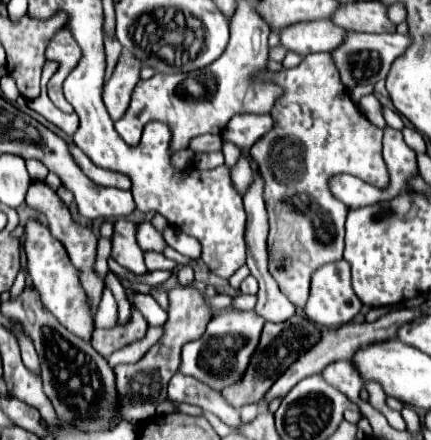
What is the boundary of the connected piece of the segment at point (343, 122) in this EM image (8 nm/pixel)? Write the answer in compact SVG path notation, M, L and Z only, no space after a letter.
M329 53L307 55L293 69L281 69L277 73L265 69L259 71L257 77L259 81L271 81L283 87L283 95L271 109L271 131L249 149L249 157L255 161L265 181L263 199L269 215L269 271L287 299L303 307L311 271L343 259L343 225L349 209L327 193L327 179L337 173L355 173L375 187L385 187L389 173L381 157L383 131L353 103Z

